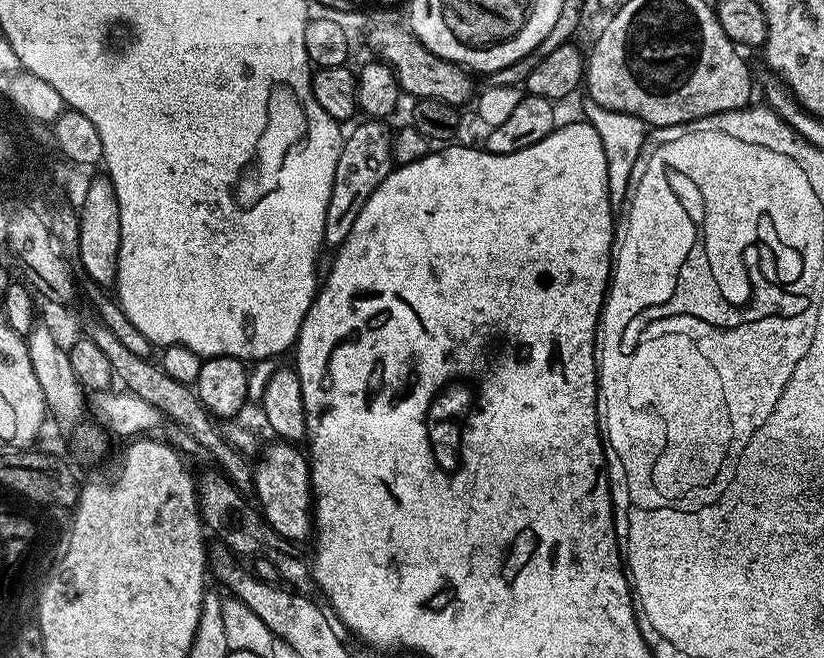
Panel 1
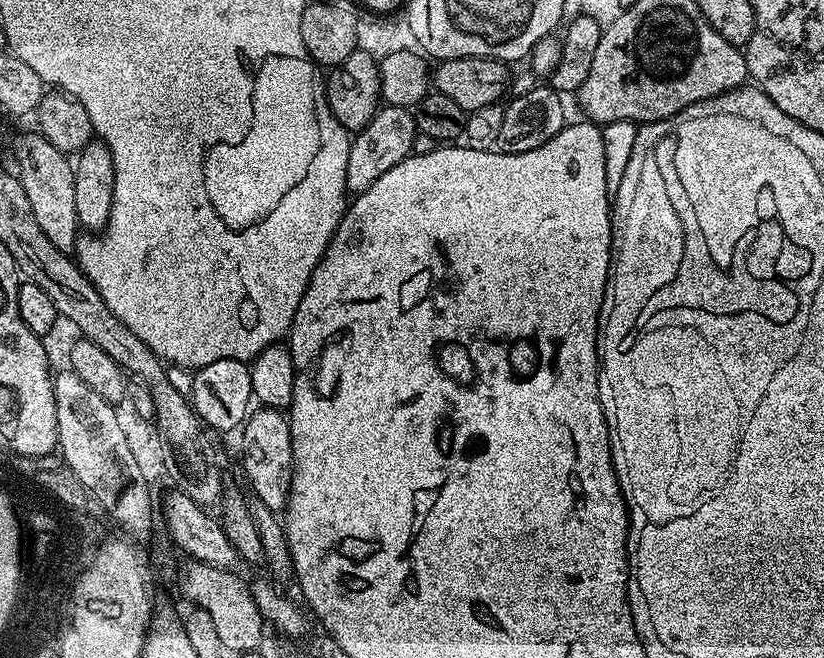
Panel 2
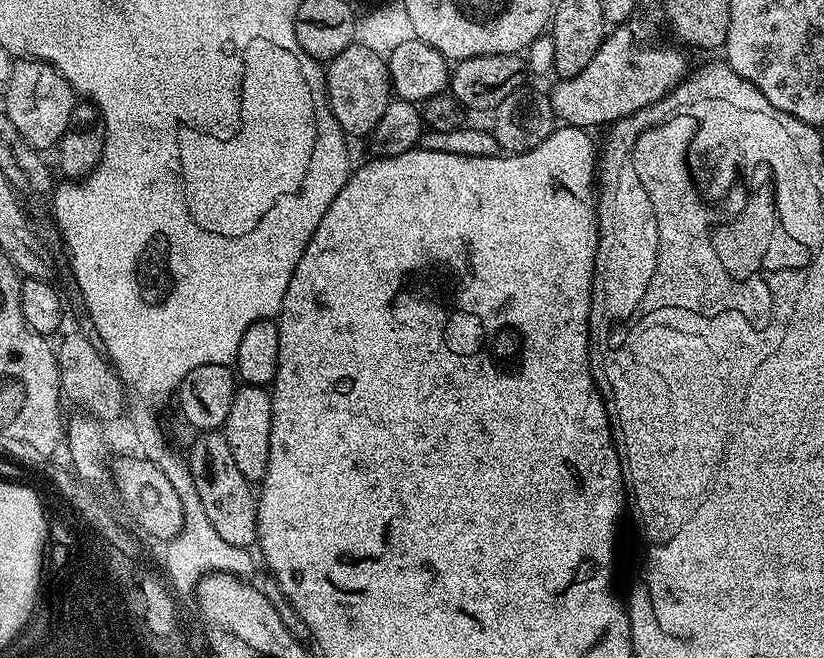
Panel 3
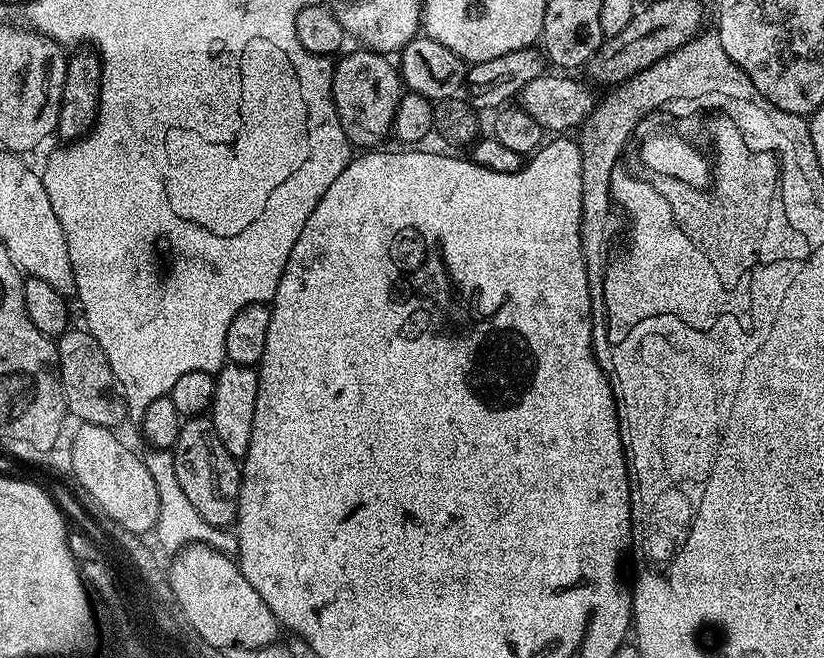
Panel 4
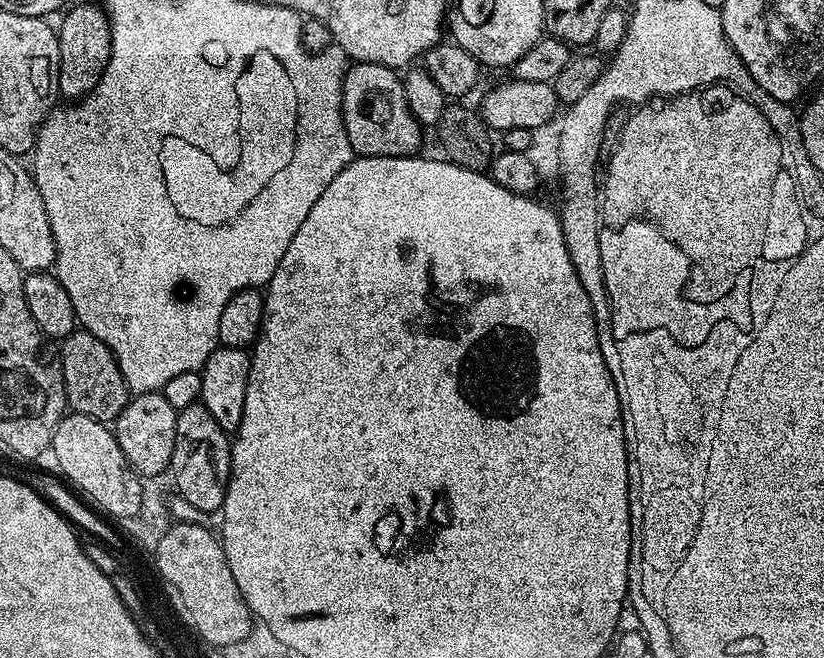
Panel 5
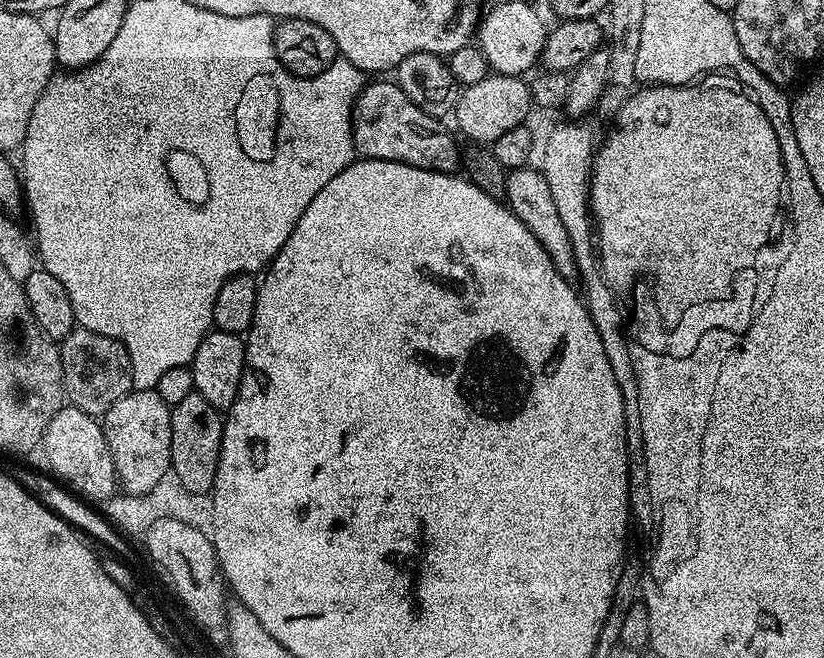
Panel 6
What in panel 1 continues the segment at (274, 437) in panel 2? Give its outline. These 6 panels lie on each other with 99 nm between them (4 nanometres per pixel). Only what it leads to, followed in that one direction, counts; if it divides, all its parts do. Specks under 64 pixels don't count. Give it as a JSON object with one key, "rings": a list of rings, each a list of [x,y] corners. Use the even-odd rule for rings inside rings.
{"rings":[[[272,442],[268,449],[263,449],[260,461],[254,464],[252,473],[251,487],[256,488],[256,500],[259,511],[262,513],[264,520],[270,527],[279,534],[284,540],[301,542],[300,540],[309,539],[310,533],[314,528],[314,512],[310,505],[313,503],[312,498],[312,470],[310,460],[307,455],[304,456],[299,452],[297,445],[292,442]]]}

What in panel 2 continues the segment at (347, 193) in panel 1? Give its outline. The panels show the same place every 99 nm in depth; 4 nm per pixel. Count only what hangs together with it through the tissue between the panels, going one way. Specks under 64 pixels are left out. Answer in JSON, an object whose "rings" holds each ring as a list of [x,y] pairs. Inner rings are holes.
{"rings":[[[393,104],[381,107],[370,118],[370,122],[361,132],[351,137],[350,156],[346,166],[347,191],[352,194],[365,192],[390,166],[398,166],[407,156],[413,155],[413,144],[417,136],[416,117],[407,108],[399,108]]]}

